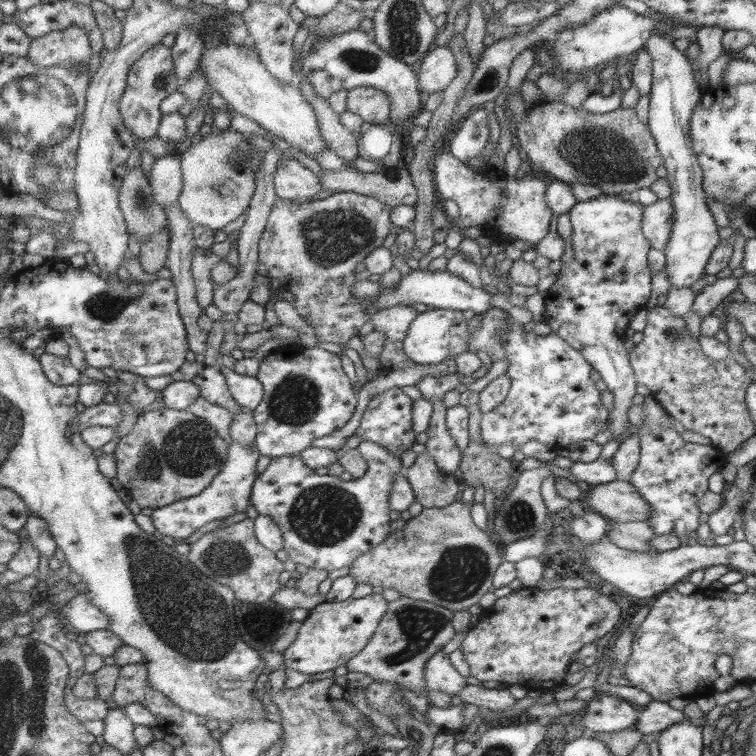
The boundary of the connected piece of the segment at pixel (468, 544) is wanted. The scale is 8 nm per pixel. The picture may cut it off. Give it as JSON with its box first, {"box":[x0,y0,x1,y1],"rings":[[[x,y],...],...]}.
{"box":[348,500,502,612],"rings":[[[461,500],[444,507],[425,507],[417,516],[407,520],[401,529],[391,530],[381,544],[358,556],[350,564],[348,574],[356,584],[392,588],[401,597],[439,604],[453,612],[478,604],[479,598],[492,587],[492,578],[502,556],[500,545],[491,535],[473,525],[469,516],[470,507],[471,503]]]}

